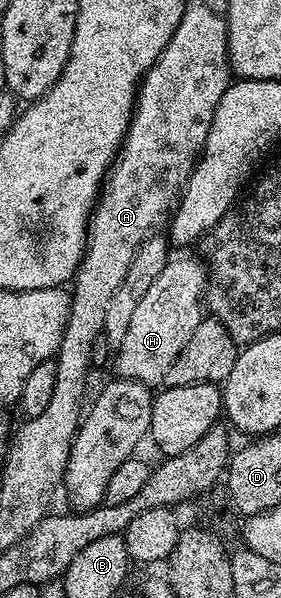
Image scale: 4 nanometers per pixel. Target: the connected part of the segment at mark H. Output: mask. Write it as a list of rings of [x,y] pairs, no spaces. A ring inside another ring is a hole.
[[[193,257],[171,259],[163,267],[159,279],[147,287],[147,295],[139,299],[139,308],[131,318],[131,327],[116,346],[117,377],[126,377],[150,387],[165,385],[167,371],[171,371],[179,351],[187,347],[187,339],[195,335],[203,316],[203,298],[207,269]]]

